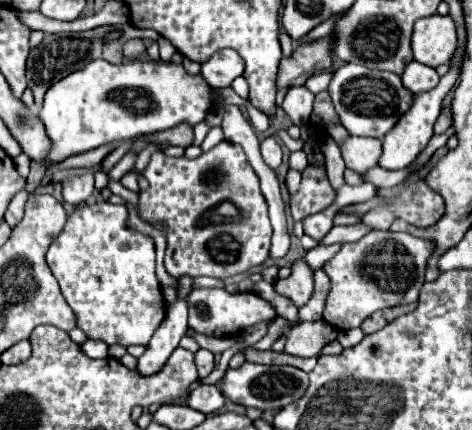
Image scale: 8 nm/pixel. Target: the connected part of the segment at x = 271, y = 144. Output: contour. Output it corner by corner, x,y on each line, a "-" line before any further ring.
265,138
261,142
261,154
269,168
275,170
281,164
281,146
275,142
275,138

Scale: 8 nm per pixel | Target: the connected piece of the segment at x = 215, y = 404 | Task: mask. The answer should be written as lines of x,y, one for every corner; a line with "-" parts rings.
201,384
189,396
189,408
203,414
213,414
225,404
223,392
215,384

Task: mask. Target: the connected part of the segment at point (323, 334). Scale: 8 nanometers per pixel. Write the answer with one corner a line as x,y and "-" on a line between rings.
325,320
301,322
299,326
293,326
289,330
285,352
301,358
313,358
319,356
321,348
335,338
337,338
337,330

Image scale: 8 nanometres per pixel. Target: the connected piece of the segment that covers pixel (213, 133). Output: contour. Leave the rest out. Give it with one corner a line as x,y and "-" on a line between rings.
211,128
211,130
209,130
209,134
205,136
203,144
201,144
201,150
211,150
211,148
213,148
215,144
219,144
221,140
225,140
225,136
223,136
221,128

